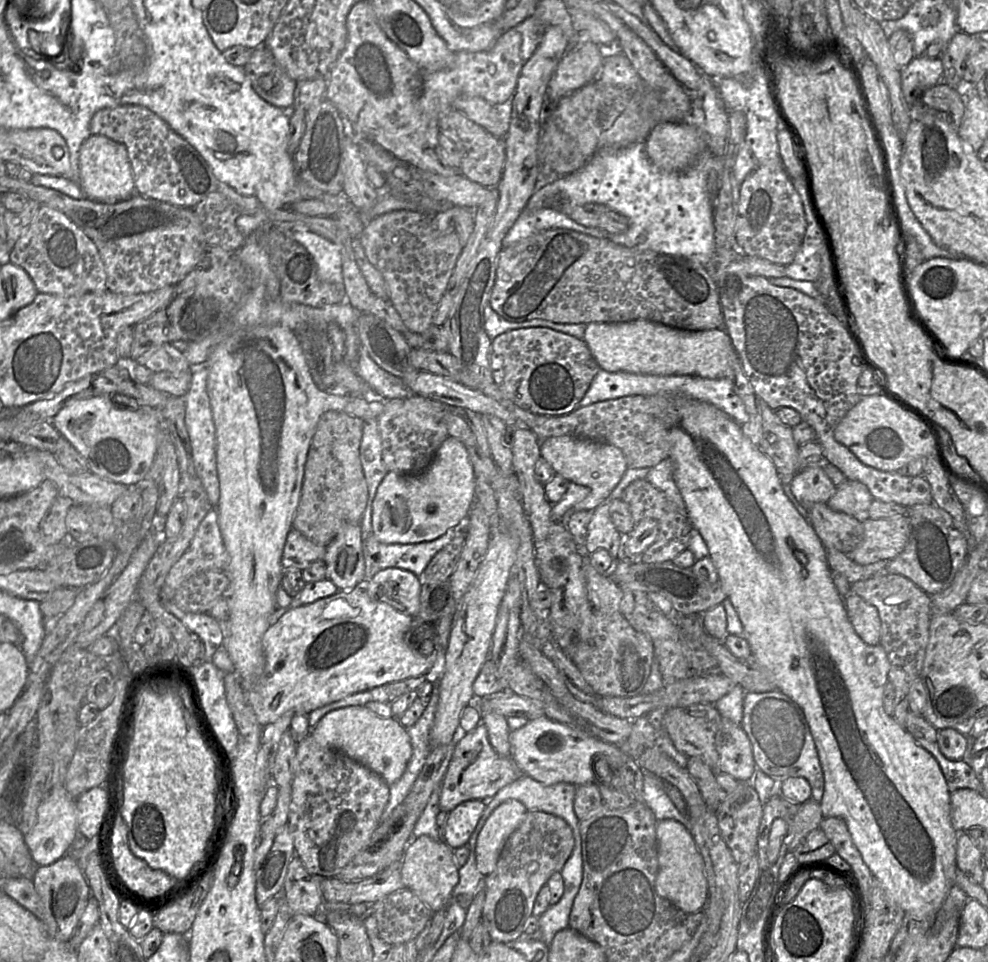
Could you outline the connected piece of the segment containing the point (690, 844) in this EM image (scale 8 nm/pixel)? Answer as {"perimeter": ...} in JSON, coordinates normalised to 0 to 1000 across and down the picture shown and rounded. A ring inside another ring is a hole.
{"perimeter":[[[681,851],[667,852],[664,858],[666,909],[664,926],[694,949],[713,946],[717,936],[717,918],[713,895],[697,863]]]}

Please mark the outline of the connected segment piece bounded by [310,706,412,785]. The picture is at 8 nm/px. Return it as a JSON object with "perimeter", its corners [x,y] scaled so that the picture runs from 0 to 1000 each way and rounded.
{"perimeter":[[[354,734],[333,740],[314,758],[319,770],[368,795],[396,816],[409,804],[417,785],[415,766],[402,746],[387,746],[369,734]]]}

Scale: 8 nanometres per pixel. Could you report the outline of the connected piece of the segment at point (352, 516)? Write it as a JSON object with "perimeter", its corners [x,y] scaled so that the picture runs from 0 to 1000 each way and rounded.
{"perimeter":[[[337,426],[328,428],[322,437],[308,484],[303,524],[296,542],[296,549],[321,567],[331,568],[350,546],[364,545],[367,537],[372,517],[363,475],[367,440],[364,435]]]}

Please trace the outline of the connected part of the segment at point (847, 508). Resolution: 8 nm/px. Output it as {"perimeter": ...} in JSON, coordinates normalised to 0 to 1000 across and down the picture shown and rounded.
{"perimeter":[[[856,498],[846,506],[845,514],[837,524],[845,531],[865,536],[870,531],[879,530],[884,520],[877,504],[869,500]]]}

